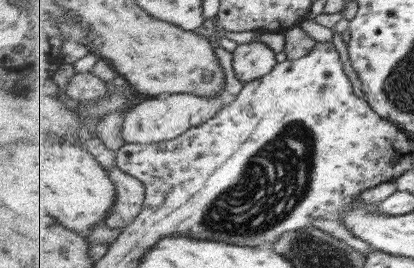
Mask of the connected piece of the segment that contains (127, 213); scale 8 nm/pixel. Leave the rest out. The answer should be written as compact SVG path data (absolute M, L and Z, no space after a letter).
M116 164L108 170L110 179L115 184L116 201L108 212L105 224L123 232L143 210L146 199L146 186L136 176L126 173Z

